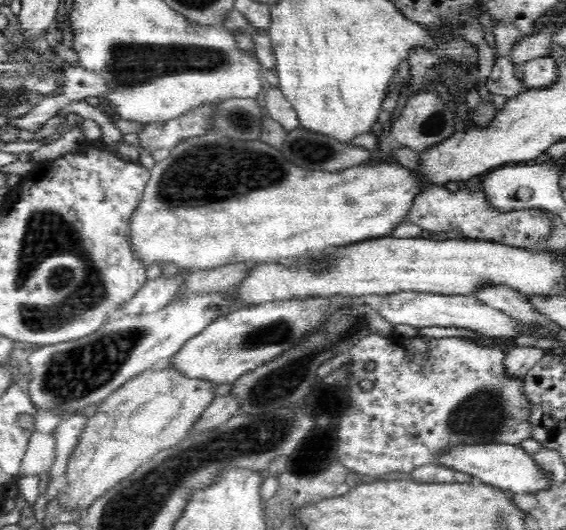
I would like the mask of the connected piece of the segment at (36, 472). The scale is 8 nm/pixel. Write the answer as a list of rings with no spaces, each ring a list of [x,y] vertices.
[[[33,431],[25,455],[21,459],[20,478],[40,476],[49,472],[55,459],[55,447],[56,442],[52,434]]]

